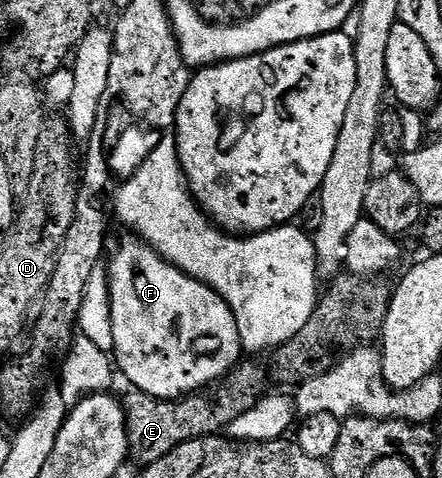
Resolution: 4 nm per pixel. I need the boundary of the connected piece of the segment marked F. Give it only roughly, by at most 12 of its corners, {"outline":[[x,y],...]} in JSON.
{"outline":[[139,240],[106,262],[114,362],[179,400],[242,358],[209,286]]}

